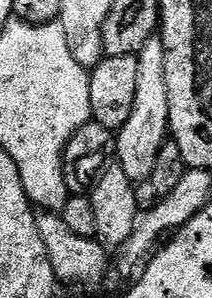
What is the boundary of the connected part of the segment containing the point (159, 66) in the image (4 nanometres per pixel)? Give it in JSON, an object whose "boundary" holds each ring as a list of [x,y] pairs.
{"boundary":[[[155,37],[142,46],[138,56],[138,81],[136,85],[136,105],[132,117],[116,132],[116,163],[135,181],[149,180],[156,169],[160,149],[170,135],[170,114],[168,113],[168,85],[164,73],[164,45]]]}

